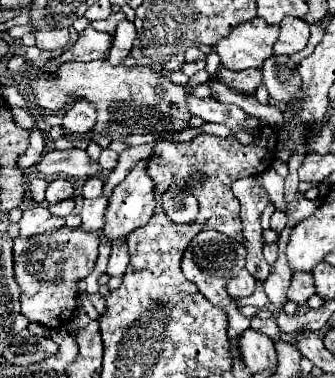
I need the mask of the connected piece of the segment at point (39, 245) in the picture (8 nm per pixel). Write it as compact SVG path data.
M59 227L57 231L43 233L31 239L15 239L13 241L13 257L15 257L15 279L21 287L21 313L35 323L47 325L47 327L63 327L73 319L73 313L77 309L77 281L87 277L97 261L97 247L99 247L99 235L89 233L81 227Z

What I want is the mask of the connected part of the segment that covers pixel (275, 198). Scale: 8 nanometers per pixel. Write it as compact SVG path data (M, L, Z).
M267 169L265 173L259 175L261 185L265 187L269 201L275 205L277 211L287 211L287 201L285 201L285 187L283 187L283 177L275 169Z

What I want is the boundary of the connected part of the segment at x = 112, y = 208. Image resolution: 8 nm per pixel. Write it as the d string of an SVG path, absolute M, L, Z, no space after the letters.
M139 161L131 171L129 175L125 177L125 181L121 181L115 189L113 189L113 195L109 199L109 205L107 205L107 211L105 211L105 223L101 227L101 235L107 237L107 241L113 245L121 239L125 239L133 229L137 227L143 227L149 217L153 215L153 209L155 209L155 197L153 197L153 181L151 177L145 173L145 161Z

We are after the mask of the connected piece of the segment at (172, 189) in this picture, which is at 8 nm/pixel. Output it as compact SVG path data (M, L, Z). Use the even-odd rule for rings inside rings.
M173 183L169 185L161 195L159 201L165 209L165 213L175 221L175 223L191 223L195 221L197 213L199 213L199 205L197 199L191 193L185 193L181 185Z

